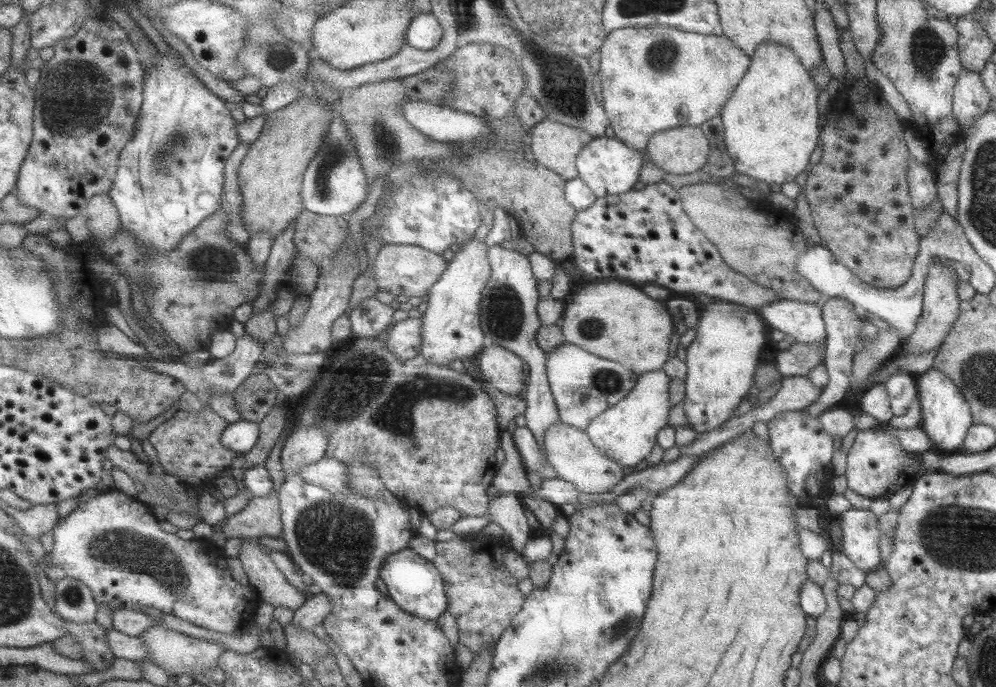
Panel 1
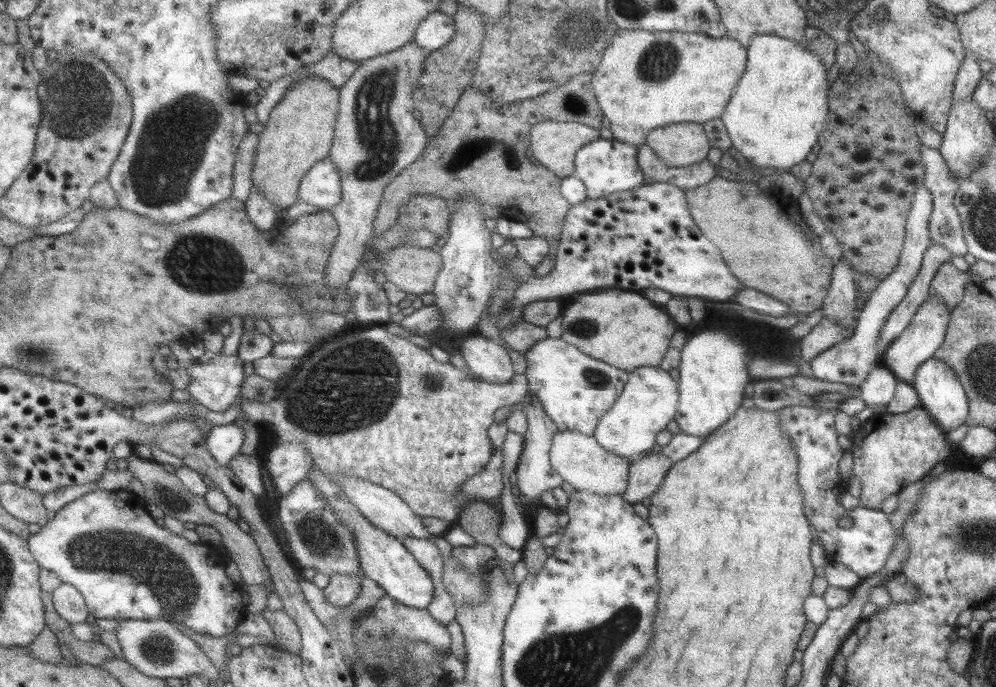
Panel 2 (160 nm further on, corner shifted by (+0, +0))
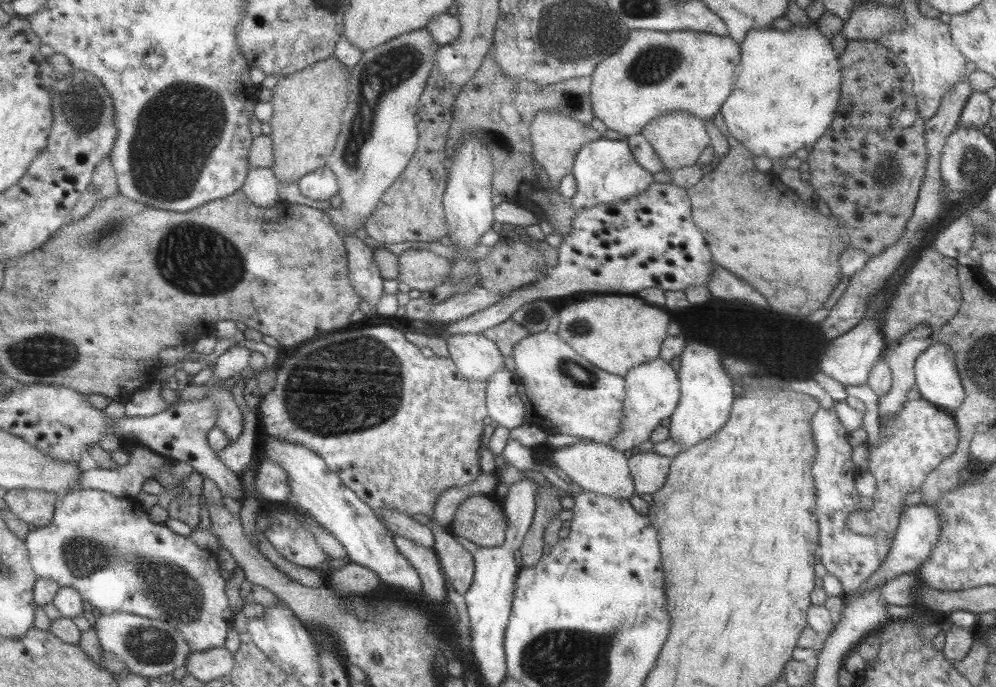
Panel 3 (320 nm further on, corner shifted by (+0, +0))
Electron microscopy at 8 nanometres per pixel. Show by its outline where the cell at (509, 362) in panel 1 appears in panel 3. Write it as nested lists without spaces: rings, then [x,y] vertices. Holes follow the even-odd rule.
[[[482,333],[453,334],[444,340],[448,358],[468,381],[485,381],[504,365],[497,346]]]

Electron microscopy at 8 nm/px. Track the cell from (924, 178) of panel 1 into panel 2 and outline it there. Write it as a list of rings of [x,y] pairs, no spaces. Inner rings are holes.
[[[922,183],[914,192],[913,200],[911,201],[905,224],[905,240],[899,254],[898,265],[889,276],[885,276],[883,280],[880,280],[873,293],[865,301],[864,307],[859,311],[856,318],[853,334],[844,341],[831,346],[827,351],[821,352],[821,354],[811,360],[809,366],[815,379],[859,385],[867,378],[872,365],[876,366],[880,363],[881,357],[877,356],[877,343],[881,327],[888,314],[905,296],[907,288],[909,288],[921,268],[923,254],[930,246],[928,223],[931,212],[931,193]]]

